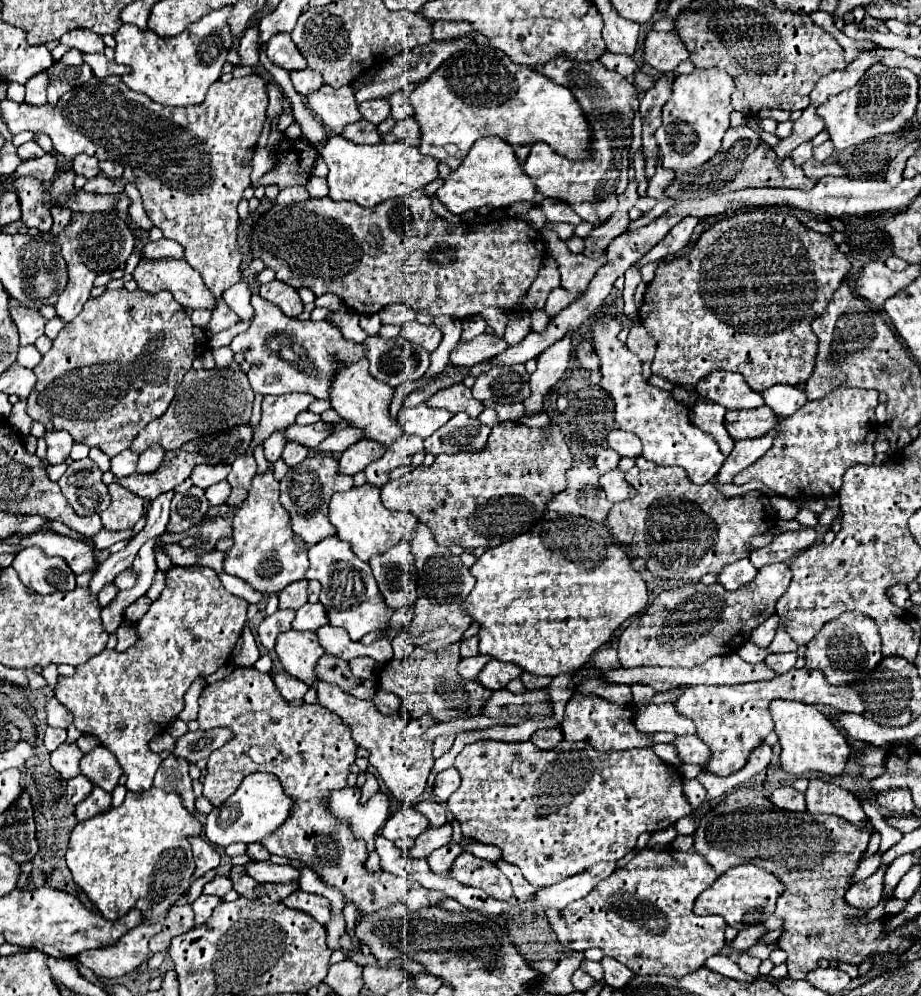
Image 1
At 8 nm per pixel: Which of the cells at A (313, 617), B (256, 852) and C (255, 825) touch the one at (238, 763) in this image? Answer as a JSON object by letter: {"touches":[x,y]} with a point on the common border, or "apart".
{"A":"apart","B":{"touches":[265,848]},"C":{"touches":[282,788]}}

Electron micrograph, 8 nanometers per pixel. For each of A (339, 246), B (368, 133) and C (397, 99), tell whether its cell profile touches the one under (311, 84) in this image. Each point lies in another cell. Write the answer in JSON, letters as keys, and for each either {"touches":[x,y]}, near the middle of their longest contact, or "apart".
{"A":"apart","B":"apart","C":"apart"}

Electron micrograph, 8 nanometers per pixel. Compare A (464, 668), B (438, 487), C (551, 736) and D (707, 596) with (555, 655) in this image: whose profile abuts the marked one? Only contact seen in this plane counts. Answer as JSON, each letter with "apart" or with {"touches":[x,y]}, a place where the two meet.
{"A":{"touches":[485,654]},"B":{"touches":[511,538]},"C":"apart","D":{"touches":[640,612]}}

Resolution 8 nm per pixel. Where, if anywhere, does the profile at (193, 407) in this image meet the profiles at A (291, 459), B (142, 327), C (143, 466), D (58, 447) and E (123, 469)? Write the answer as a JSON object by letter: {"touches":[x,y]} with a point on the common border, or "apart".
{"A":"apart","B":{"touches":[166,409]},"C":{"touches":[154,445]},"D":"apart","E":{"touches":[134,450]}}

